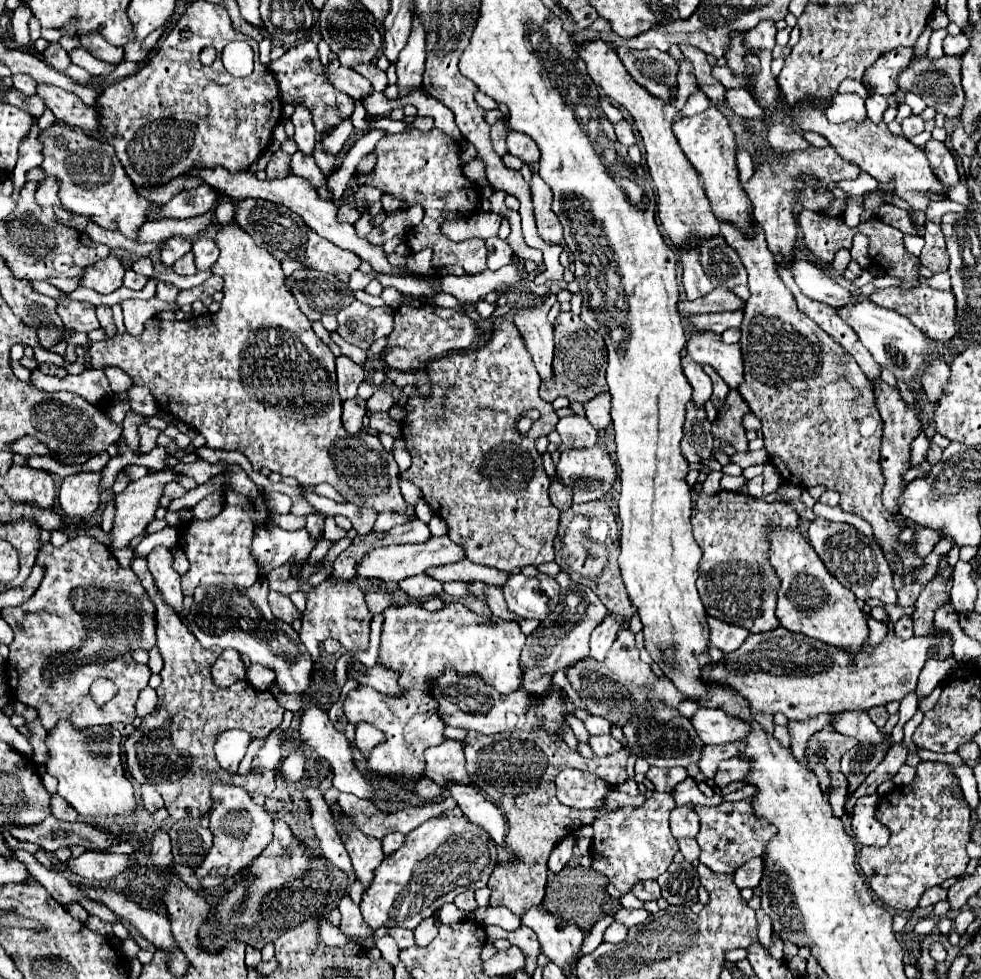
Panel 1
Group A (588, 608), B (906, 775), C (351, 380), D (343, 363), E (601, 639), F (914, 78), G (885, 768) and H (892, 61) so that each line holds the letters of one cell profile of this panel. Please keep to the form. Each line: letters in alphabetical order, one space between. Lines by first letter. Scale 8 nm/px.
A
B
C D
E
F
G
H

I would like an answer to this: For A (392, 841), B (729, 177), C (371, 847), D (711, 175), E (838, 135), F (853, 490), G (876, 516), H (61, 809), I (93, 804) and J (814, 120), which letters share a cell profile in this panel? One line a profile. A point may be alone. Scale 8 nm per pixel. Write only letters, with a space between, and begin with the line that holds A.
A
B D
C
E J
F G
H
I

